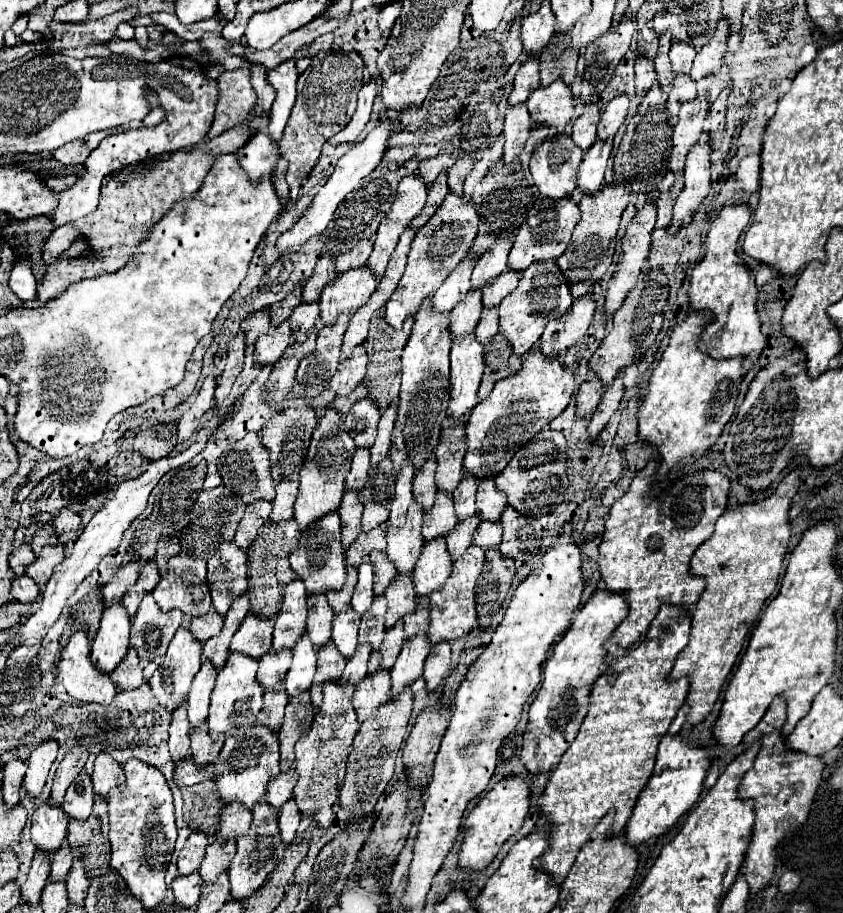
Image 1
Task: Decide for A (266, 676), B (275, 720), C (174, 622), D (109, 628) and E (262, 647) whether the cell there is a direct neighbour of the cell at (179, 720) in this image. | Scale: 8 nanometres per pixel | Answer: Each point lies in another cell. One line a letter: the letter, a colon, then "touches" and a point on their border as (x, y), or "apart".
A: apart
B: apart
C: apart
D: apart
E: apart

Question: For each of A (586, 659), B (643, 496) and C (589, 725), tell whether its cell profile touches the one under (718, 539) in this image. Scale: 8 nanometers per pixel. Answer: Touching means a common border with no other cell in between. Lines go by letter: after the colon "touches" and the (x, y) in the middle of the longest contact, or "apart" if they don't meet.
A: apart
B: touches (694, 553)
C: touches (678, 654)

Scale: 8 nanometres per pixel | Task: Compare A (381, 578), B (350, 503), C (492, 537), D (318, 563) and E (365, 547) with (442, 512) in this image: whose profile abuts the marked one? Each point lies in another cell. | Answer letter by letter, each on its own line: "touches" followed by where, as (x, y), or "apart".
A: apart
B: apart
C: apart
D: apart
E: apart

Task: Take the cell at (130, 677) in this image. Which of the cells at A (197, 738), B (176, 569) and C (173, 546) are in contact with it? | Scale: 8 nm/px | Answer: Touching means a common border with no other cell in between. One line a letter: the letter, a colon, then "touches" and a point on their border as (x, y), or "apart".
A: apart
B: apart
C: apart

